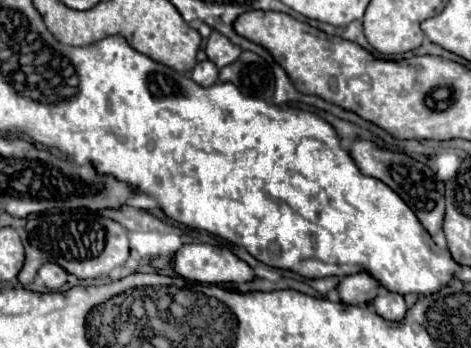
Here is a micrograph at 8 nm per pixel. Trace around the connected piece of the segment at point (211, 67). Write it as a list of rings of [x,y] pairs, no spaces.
[[[205,60],[193,68],[191,78],[201,86],[211,86],[217,82],[217,74],[219,74],[219,68],[211,60]]]

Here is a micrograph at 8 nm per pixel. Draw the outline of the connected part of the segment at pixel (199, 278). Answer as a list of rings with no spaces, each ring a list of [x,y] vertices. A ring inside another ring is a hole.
[[[183,244],[171,266],[179,276],[201,284],[249,282],[255,278],[253,270],[231,250],[211,244]]]

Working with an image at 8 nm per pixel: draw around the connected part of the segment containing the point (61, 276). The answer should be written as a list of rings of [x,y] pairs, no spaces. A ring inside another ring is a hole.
[[[49,262],[49,264],[43,264],[43,266],[41,266],[39,278],[45,282],[45,286],[47,286],[49,290],[55,292],[55,290],[61,290],[61,286],[67,282],[67,272],[65,272],[65,268],[61,268],[59,264]]]

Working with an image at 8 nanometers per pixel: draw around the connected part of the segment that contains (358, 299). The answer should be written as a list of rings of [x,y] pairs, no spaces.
[[[367,272],[343,276],[337,284],[341,302],[357,304],[357,306],[361,306],[363,302],[369,304],[377,296],[379,290],[381,290],[381,284],[375,278],[371,278]]]

